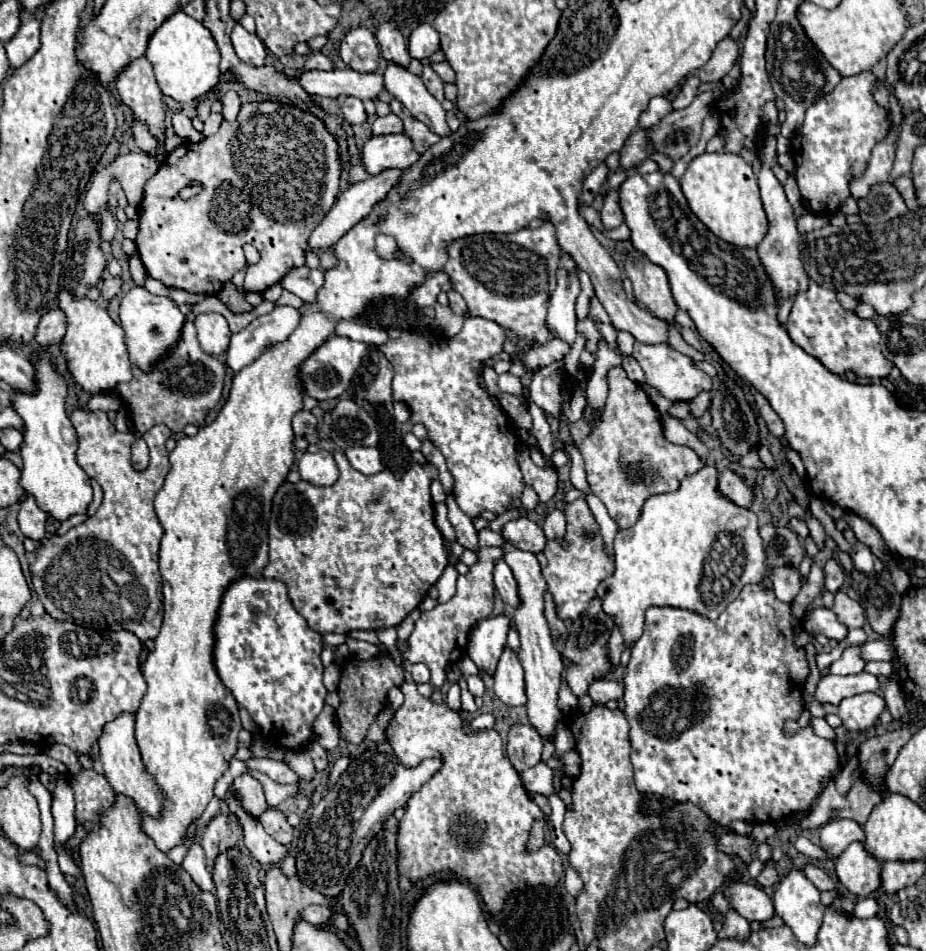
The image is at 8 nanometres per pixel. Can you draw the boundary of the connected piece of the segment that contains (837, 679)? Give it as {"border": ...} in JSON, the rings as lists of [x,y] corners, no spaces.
{"border":[[[861,671],[855,675],[823,675],[817,685],[815,699],[819,703],[839,705],[841,699],[845,697],[865,693],[865,691],[877,691],[879,687],[881,687],[879,677],[867,671]]]}

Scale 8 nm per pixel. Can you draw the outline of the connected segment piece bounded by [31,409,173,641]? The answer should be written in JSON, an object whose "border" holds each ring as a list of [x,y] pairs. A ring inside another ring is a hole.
{"border":[[[75,409],[69,415],[77,433],[75,459],[79,467],[95,479],[103,489],[103,503],[97,513],[77,527],[71,527],[65,535],[51,535],[43,539],[35,551],[35,561],[31,563],[33,587],[43,603],[45,611],[59,621],[71,621],[87,629],[111,629],[111,631],[131,631],[141,641],[155,639],[163,623],[163,591],[159,573],[159,541],[163,537],[163,527],[155,515],[153,499],[163,487],[169,473],[169,459],[165,441],[173,435],[165,425],[155,425],[143,433],[143,441],[149,447],[149,465],[137,471],[131,461],[131,445],[135,443],[133,433],[119,433],[103,411],[83,411]]]}

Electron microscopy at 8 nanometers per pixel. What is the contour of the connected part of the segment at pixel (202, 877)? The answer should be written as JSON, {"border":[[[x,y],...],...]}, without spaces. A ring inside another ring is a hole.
{"border":[[[193,845],[191,851],[187,853],[185,861],[181,863],[181,867],[195,879],[195,883],[199,883],[199,887],[203,891],[213,891],[215,885],[213,885],[213,879],[211,879],[211,873],[207,871],[205,867],[205,853],[201,849],[201,845]]]}

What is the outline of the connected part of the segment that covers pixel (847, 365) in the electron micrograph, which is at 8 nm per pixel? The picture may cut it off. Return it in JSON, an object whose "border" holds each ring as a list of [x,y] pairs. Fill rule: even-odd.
{"border":[[[815,281],[809,283],[807,291],[799,291],[795,295],[785,329],[795,345],[819,359],[835,375],[843,377],[847,371],[851,371],[857,377],[883,379],[893,369],[893,363],[881,353],[881,333],[875,321],[861,319],[855,311],[843,309],[835,293]]]}

